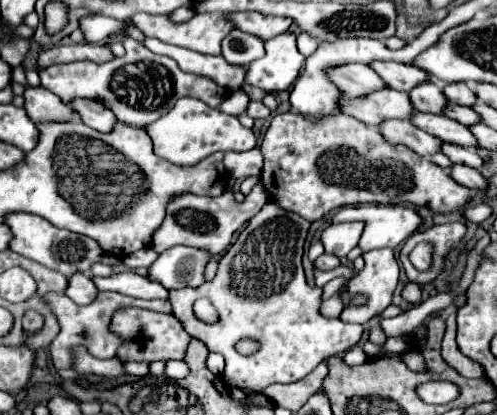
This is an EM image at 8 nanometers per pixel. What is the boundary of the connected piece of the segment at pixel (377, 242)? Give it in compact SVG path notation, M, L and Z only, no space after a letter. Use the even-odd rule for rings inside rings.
M363 205L363 207L341 207L333 217L333 223L365 221L359 247L363 251L389 247L395 249L399 243L409 239L413 231L419 231L423 219L413 207L403 205Z

